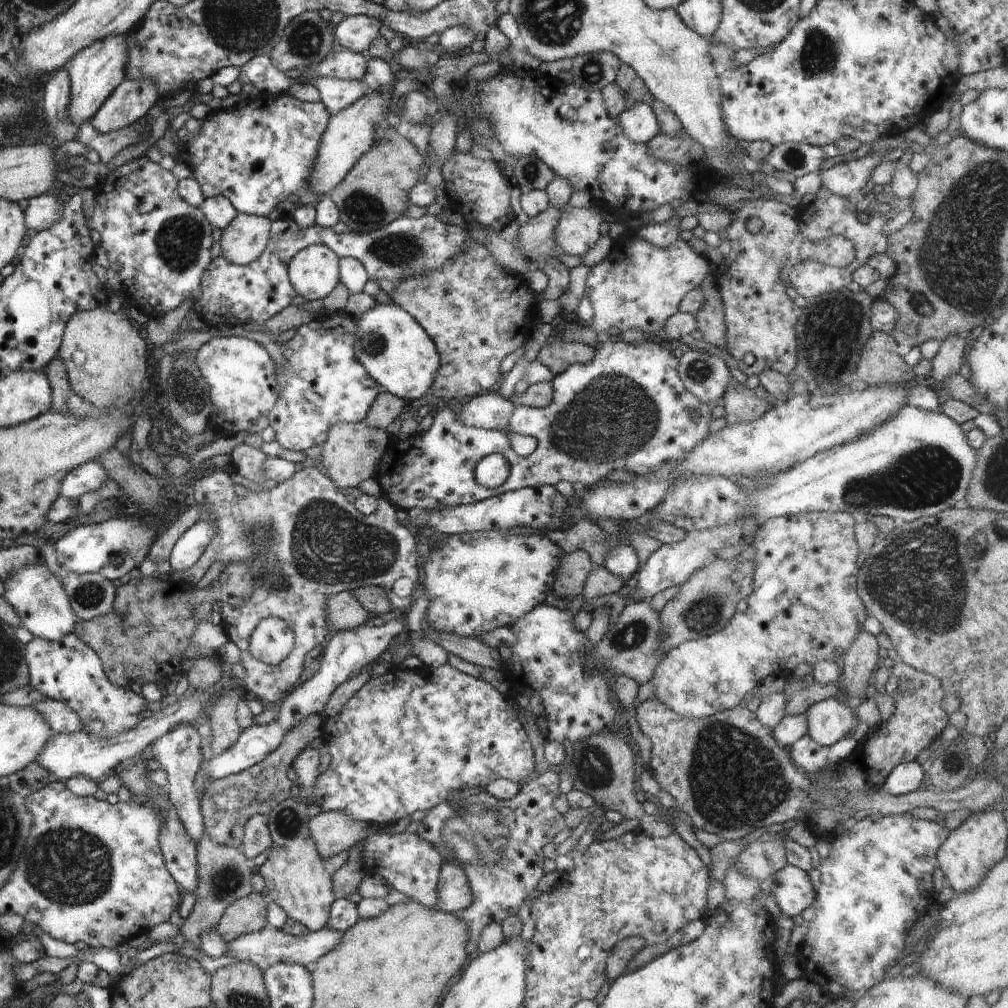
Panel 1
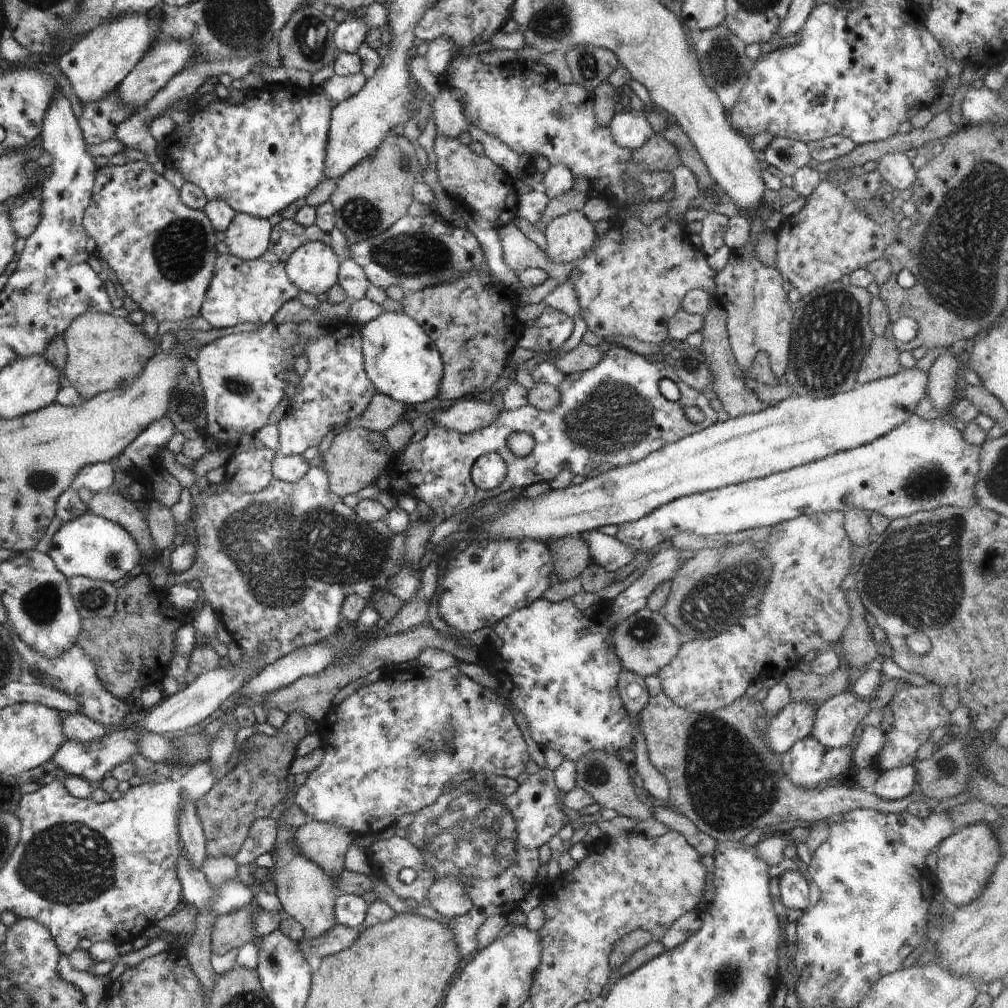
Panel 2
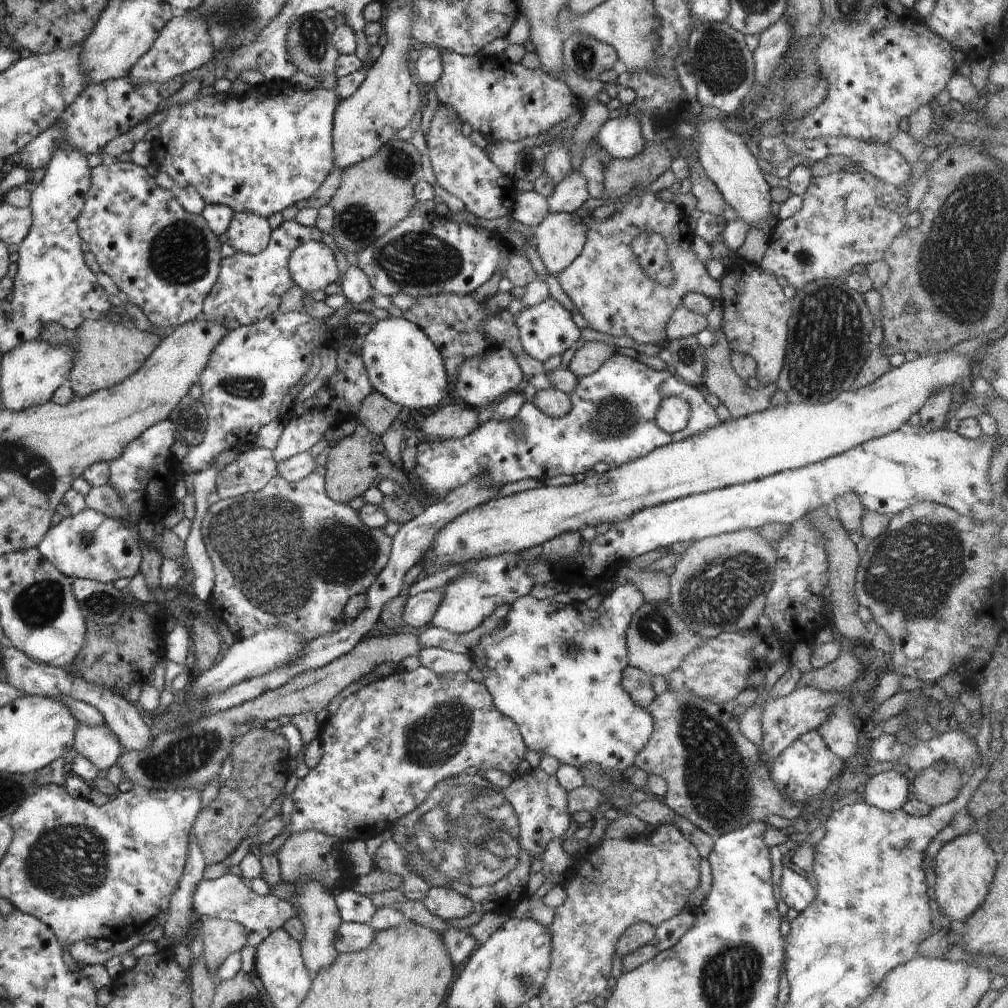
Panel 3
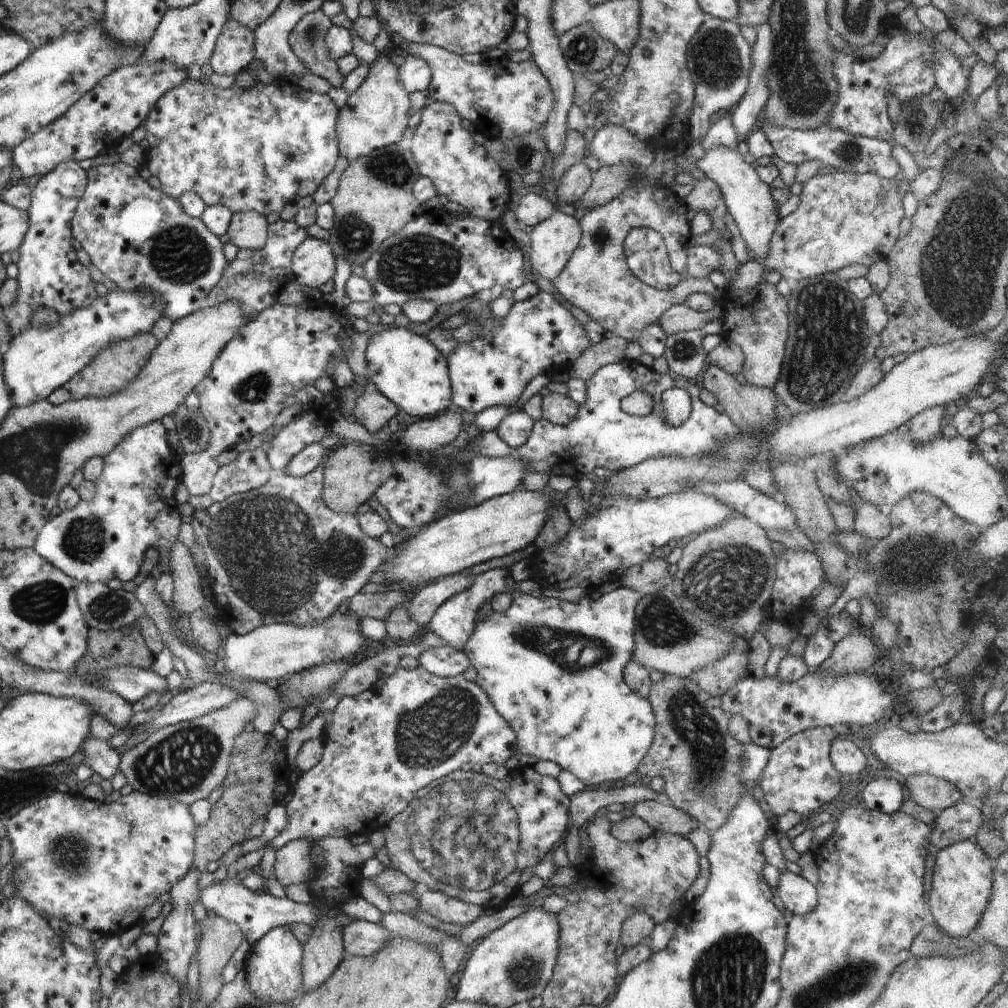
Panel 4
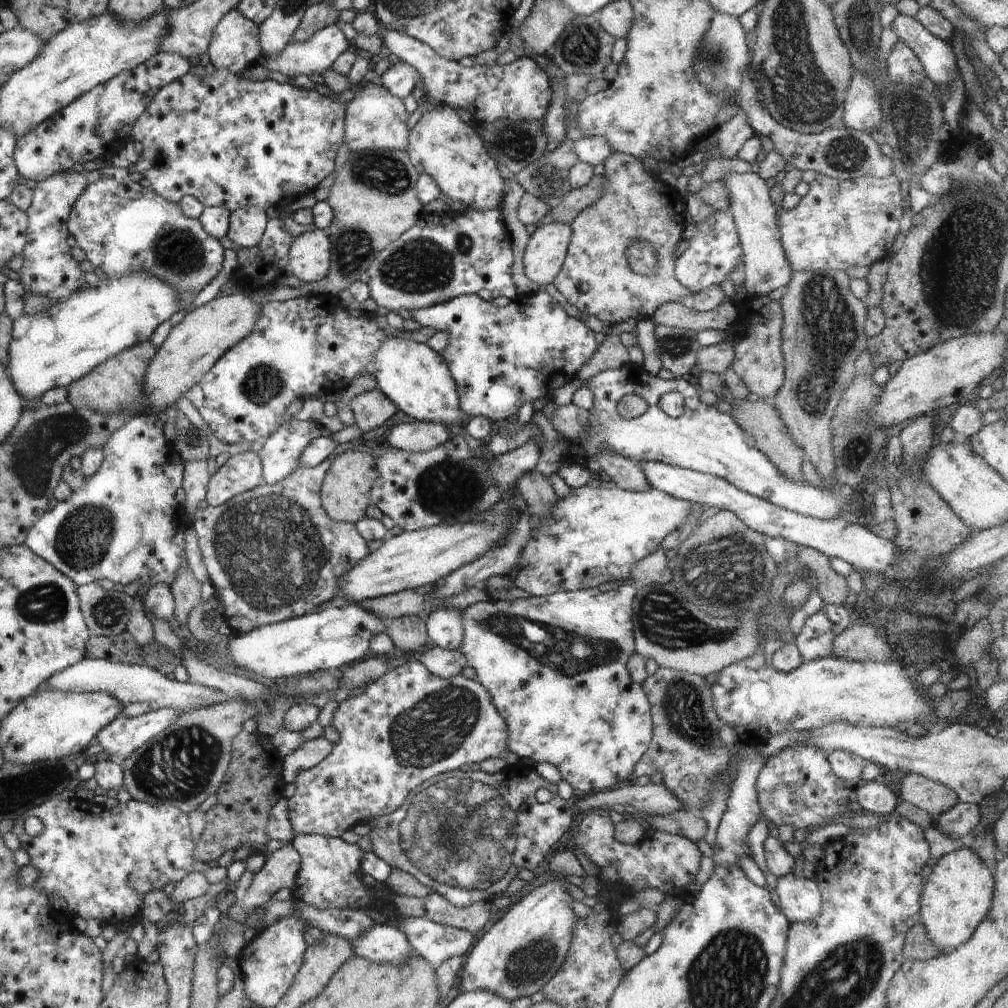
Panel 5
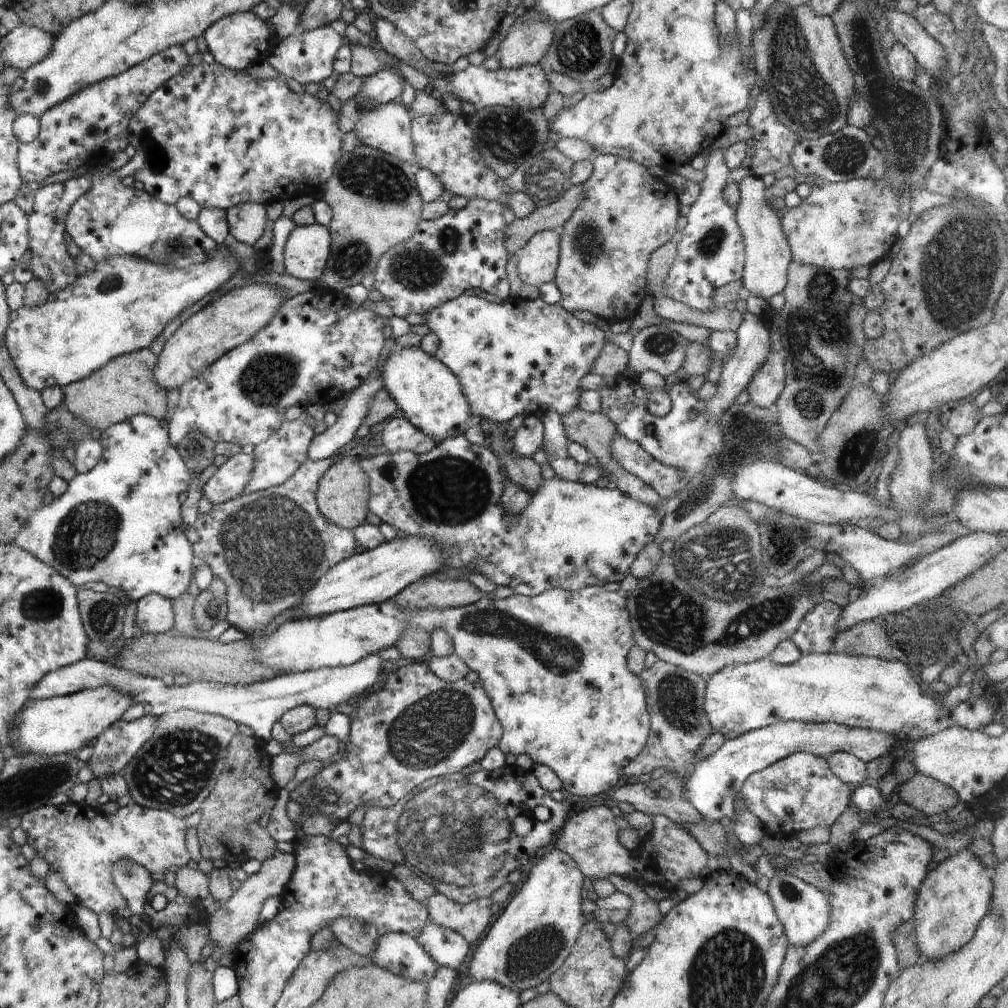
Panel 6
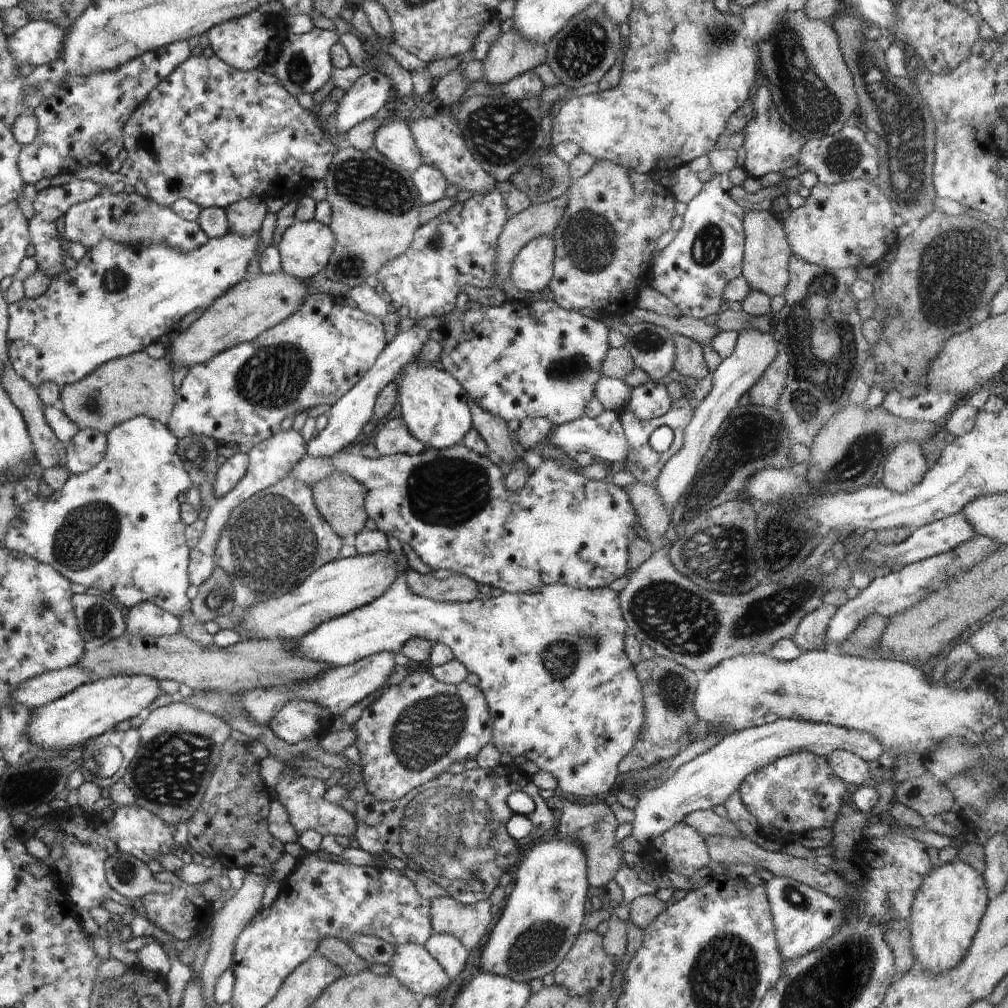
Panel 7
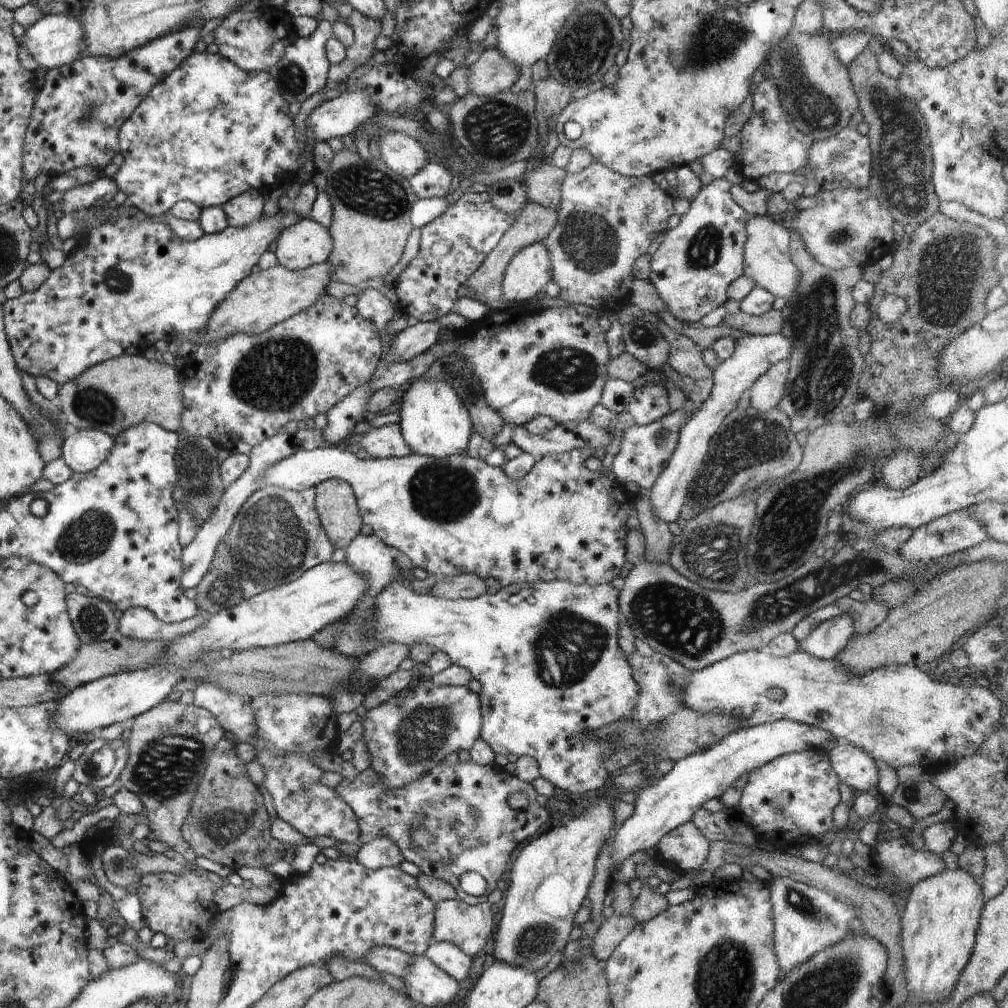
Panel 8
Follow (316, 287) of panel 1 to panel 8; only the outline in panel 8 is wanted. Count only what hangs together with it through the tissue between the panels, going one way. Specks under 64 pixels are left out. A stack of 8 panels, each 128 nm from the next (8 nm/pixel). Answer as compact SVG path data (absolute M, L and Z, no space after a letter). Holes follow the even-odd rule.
M300 219L278 236L277 264L291 271L326 263L333 249L329 229L312 219Z

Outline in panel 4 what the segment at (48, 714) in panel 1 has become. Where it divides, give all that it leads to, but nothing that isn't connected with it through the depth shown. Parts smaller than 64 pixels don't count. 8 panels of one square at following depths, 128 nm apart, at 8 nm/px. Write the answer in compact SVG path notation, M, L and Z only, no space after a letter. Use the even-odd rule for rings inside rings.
M89 734L83 742L82 754L85 756L85 764L91 767L102 778L110 778L119 772L121 754L115 748L110 747L108 741L96 738Z

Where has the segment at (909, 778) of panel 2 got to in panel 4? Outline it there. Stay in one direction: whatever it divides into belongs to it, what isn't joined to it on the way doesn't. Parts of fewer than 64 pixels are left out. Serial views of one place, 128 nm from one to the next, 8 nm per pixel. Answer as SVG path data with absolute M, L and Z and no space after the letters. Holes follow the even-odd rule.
M871 777L861 786L860 795L867 809L886 814L898 811L907 797L904 786L892 777Z

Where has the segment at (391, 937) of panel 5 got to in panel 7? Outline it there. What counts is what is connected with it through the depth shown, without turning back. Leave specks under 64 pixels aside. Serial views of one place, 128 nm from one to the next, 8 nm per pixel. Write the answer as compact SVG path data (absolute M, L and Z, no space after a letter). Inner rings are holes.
M405 942L393 947L388 966L392 969L391 974L419 998L436 996L452 984L439 962L416 943Z

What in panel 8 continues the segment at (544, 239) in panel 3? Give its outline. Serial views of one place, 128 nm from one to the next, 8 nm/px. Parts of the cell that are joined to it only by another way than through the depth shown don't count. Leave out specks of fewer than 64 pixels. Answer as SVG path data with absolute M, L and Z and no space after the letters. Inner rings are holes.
M545 244L524 247L508 263L502 279L503 298L524 301L535 298L552 280L552 263Z

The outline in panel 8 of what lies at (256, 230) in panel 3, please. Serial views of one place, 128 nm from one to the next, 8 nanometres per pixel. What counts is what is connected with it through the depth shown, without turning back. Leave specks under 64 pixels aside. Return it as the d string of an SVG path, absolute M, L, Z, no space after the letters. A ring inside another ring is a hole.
M250 189L225 202L221 207L226 213L230 227L248 226L262 218L262 208L266 200L264 191Z

